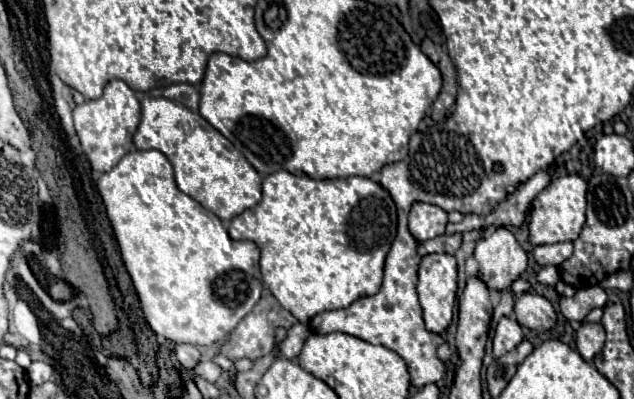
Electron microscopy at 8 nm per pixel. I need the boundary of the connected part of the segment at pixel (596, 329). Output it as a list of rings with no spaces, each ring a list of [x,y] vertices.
[[[582,323],[576,331],[576,347],[586,361],[592,361],[604,347],[606,333],[598,323]]]

